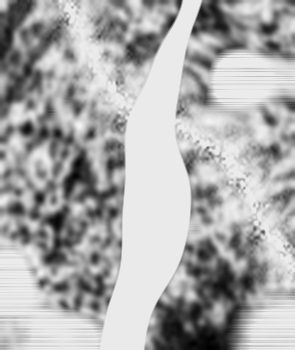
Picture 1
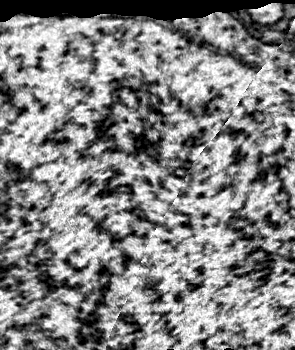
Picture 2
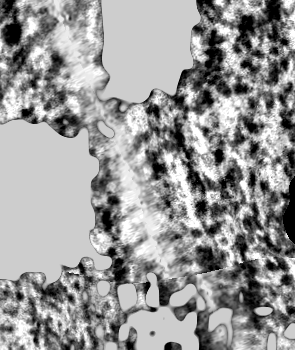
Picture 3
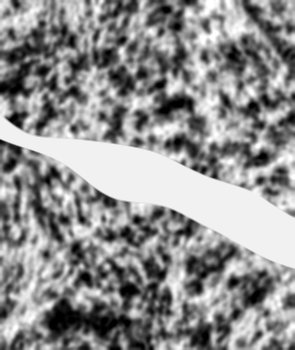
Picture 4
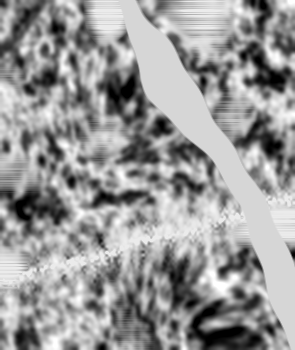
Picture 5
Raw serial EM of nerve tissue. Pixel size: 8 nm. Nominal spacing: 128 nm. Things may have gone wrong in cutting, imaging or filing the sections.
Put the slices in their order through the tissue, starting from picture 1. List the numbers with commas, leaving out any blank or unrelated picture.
1, 2, 3, 4, 5

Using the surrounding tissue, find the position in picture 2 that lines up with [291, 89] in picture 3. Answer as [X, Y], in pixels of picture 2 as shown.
[230, 307]

